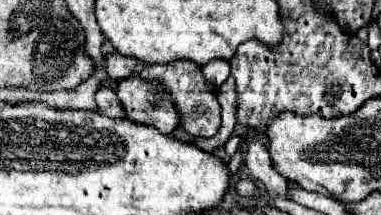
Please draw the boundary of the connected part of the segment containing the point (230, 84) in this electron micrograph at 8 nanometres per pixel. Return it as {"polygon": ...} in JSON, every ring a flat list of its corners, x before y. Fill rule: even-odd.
{"polygon":[[229,77,221,85,221,89,217,93,217,101,219,101,219,105,223,109,223,125,221,125,219,133,215,137,211,137,211,139,195,139,197,145,201,149,207,149,207,151,211,151,211,149,215,149,219,145,225,145,227,139,231,137,231,131,233,131,235,123,237,123,237,119,235,119,235,113,237,113,237,91,235,91,235,79,233,77]]}

